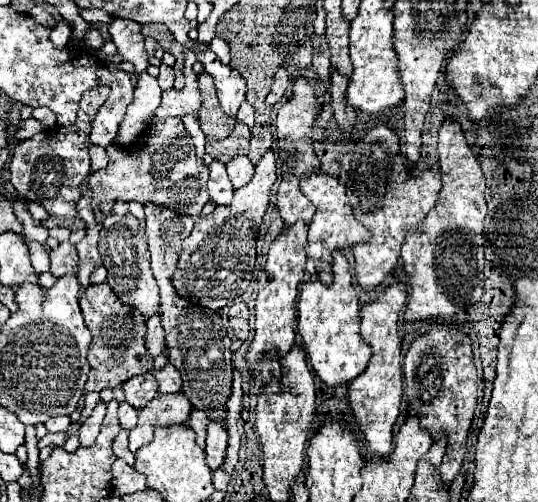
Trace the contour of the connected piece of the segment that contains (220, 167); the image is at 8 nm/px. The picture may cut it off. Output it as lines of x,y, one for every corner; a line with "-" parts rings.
212,160
208,164
210,168
210,180
208,180
208,192
210,192
210,200
214,200
216,204
230,204
232,202
232,182
226,174
226,166
218,160

